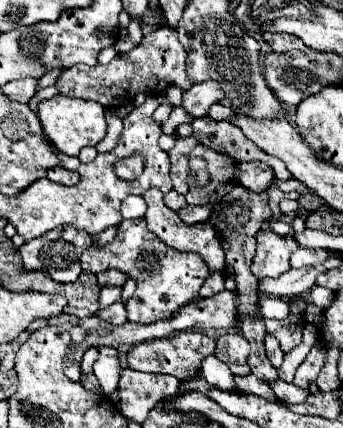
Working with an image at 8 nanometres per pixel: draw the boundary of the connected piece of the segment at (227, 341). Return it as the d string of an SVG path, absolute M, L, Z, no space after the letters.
M230 333L230 335L224 335L216 341L214 355L220 361L224 361L234 375L248 375L250 373L250 367L246 363L248 353L250 353L250 345L246 343L246 339L240 333Z

